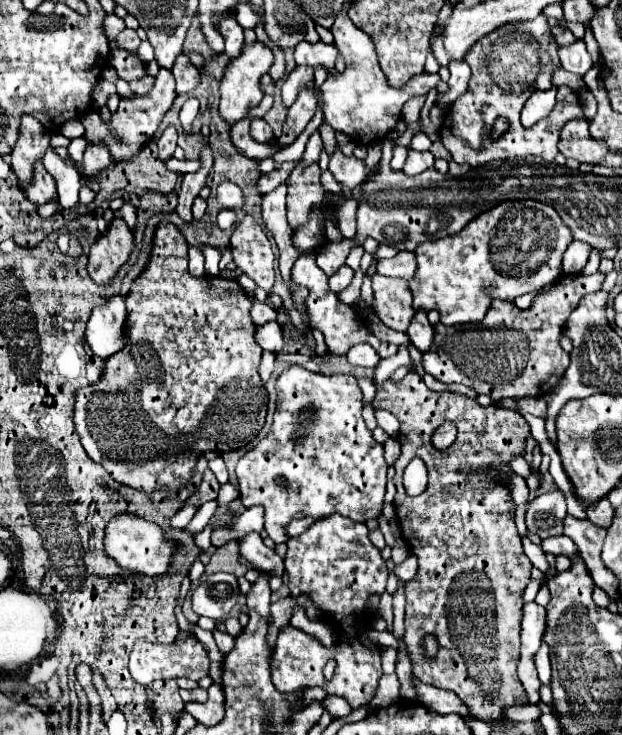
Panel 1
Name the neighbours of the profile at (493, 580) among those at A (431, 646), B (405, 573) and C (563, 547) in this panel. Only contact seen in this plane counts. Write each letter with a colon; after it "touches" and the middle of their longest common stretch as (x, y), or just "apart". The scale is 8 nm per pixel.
A: touches (421, 646)
B: touches (417, 569)
C: apart

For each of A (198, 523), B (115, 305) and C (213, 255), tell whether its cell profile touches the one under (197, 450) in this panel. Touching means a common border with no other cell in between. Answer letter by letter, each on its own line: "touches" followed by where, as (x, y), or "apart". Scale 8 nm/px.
A: apart
B: touches (124, 332)
C: touches (212, 275)

